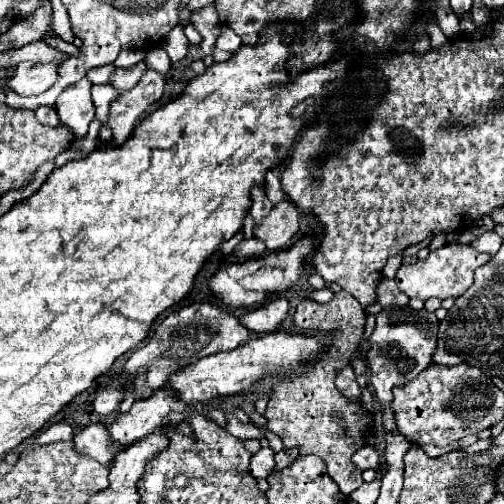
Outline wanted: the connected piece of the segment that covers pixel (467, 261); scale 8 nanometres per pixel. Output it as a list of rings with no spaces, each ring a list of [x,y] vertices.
[[[446,244],[440,250],[430,252],[426,260],[418,260],[416,264],[410,264],[410,266],[400,266],[400,270],[396,273],[396,282],[398,282],[398,288],[408,298],[420,298],[420,300],[428,300],[432,296],[440,300],[448,296],[456,298],[472,286],[474,270],[486,264],[488,260],[490,260],[488,254],[482,254],[468,244]]]

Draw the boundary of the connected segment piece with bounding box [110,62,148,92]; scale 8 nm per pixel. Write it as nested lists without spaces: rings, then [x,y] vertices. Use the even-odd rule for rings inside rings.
[[[138,62],[132,68],[118,68],[110,80],[110,84],[114,84],[118,90],[128,90],[134,88],[134,84],[140,80],[140,76],[144,76],[144,72],[148,70],[146,62]]]

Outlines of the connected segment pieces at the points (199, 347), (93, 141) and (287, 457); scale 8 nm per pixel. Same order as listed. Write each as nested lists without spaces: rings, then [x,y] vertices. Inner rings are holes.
[[[208,302],[184,306],[184,308],[168,314],[164,318],[164,322],[160,326],[156,326],[154,336],[148,340],[148,344],[138,348],[128,358],[124,370],[114,378],[112,386],[96,392],[92,408],[100,418],[112,418],[118,412],[118,406],[122,404],[122,400],[128,392],[126,384],[134,384],[132,394],[138,400],[146,400],[156,390],[160,390],[170,380],[170,376],[176,374],[180,368],[196,362],[204,356],[238,348],[248,338],[250,338],[248,328],[244,328],[234,314],[222,310],[214,304],[208,304]]]
[[[94,120],[94,122],[90,124],[88,134],[86,134],[84,138],[76,138],[66,152],[62,152],[60,156],[56,156],[56,162],[54,162],[56,168],[64,166],[66,162],[70,162],[70,160],[74,160],[74,158],[84,158],[86,154],[90,154],[90,152],[96,148],[96,144],[98,144],[98,130],[100,130],[100,126],[102,126],[102,124],[100,124],[98,120]]]
[[[286,448],[286,450],[282,450],[282,452],[278,452],[276,454],[276,470],[282,470],[282,468],[286,468],[288,464],[292,464],[296,458],[300,456],[300,452],[296,450],[296,448]]]

